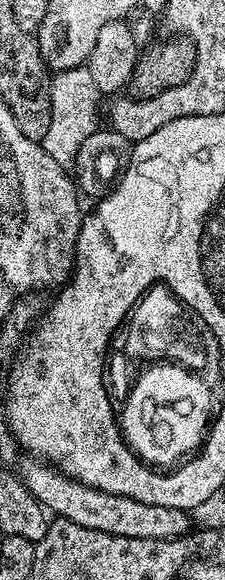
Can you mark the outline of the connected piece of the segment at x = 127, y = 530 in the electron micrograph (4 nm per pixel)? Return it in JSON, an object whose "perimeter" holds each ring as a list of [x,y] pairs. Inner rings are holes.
{"perimeter":[[[30,461],[20,467],[20,474],[36,501],[46,508],[51,516],[76,521],[84,529],[96,529],[100,533],[112,533],[112,537],[133,539],[181,540],[190,531],[190,515],[175,507],[144,505],[144,501],[132,501],[116,493],[104,493],[94,487],[85,487],[45,461]]]}

